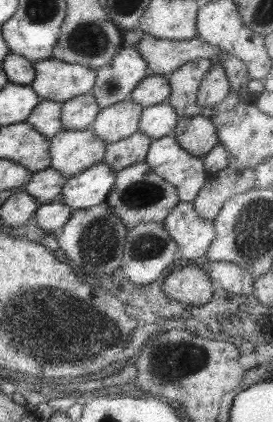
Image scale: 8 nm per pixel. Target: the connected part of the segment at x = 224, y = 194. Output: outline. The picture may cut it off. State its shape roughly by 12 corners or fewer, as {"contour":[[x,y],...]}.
{"contour":[[252,169],[206,176],[191,203],[213,221],[225,200],[254,187]]}

